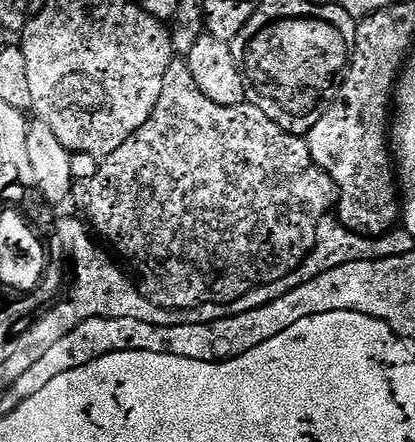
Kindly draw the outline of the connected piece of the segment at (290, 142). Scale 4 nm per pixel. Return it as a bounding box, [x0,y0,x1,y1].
[71,59,338,309]

